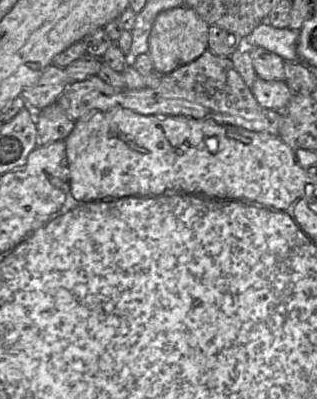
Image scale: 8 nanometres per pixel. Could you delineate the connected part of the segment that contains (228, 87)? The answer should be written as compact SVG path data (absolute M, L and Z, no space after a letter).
M209 49L194 61L165 74L157 88L118 88L95 75L84 81L71 82L59 96L57 103L74 121L94 112L105 112L120 106L142 115L211 119L220 124L271 135L278 135L283 117L278 111L265 108L257 102L230 57L215 55Z

